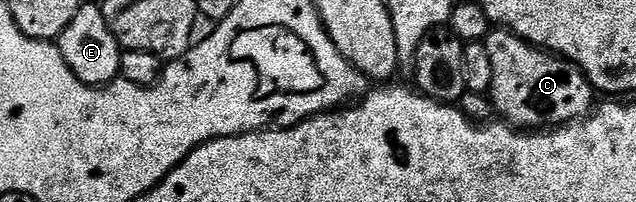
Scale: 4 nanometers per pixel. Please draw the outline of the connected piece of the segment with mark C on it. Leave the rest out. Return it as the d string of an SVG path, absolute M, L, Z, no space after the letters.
M494 29L483 42L494 69L490 98L503 118L517 129L555 129L583 120L593 110L594 88L574 63L534 47L512 31Z

